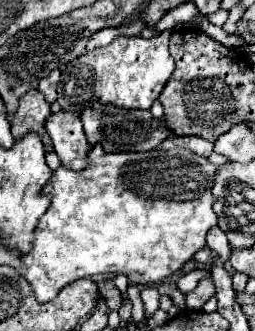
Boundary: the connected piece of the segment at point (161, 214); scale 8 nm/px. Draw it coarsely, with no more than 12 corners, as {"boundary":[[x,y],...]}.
{"boundary":[[182,147],[60,167],[22,257],[66,285],[178,273],[218,225],[218,165]]}

